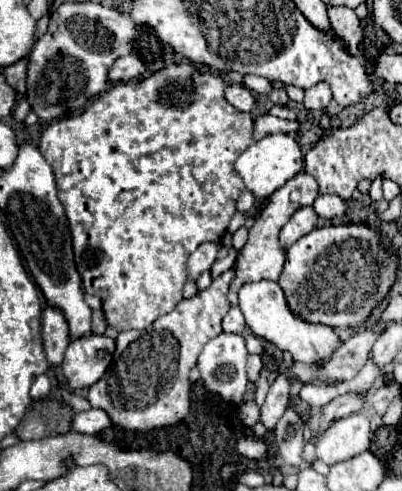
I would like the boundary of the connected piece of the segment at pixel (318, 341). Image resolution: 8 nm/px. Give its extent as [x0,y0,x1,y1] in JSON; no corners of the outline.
[239,280,343,366]

